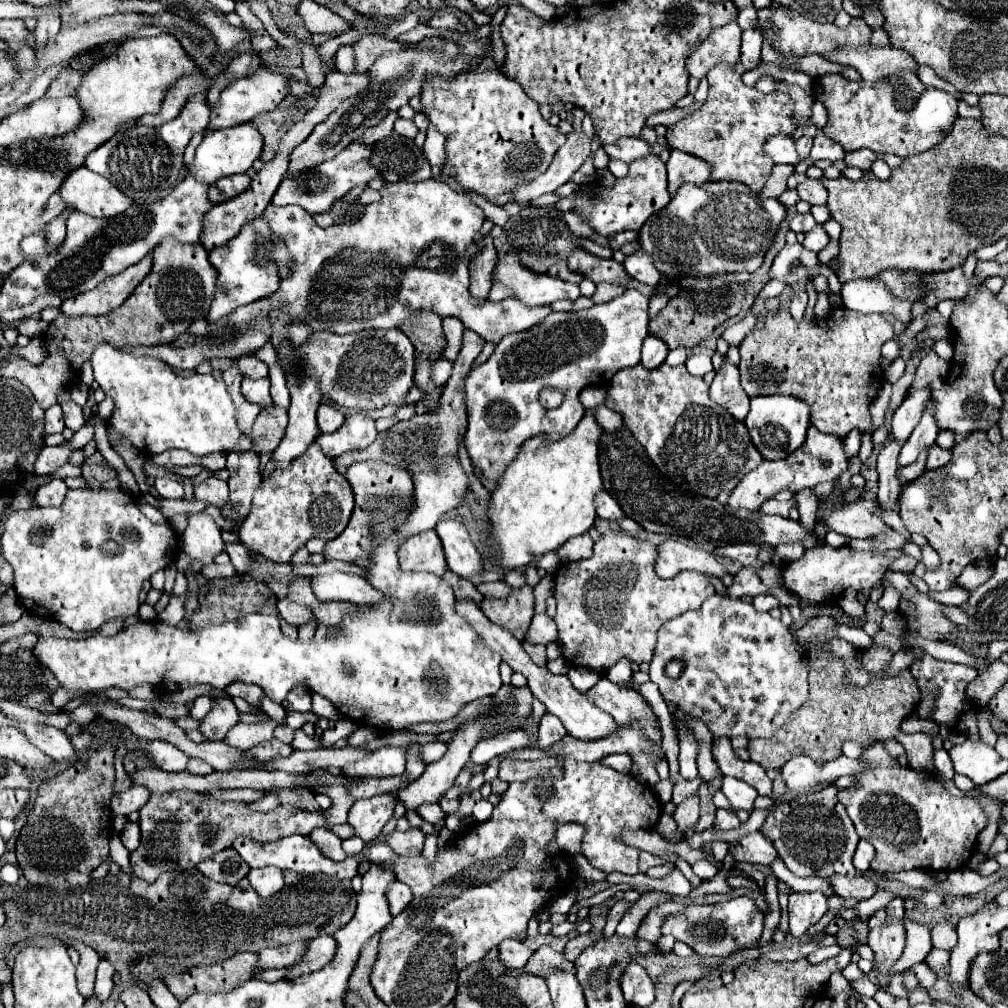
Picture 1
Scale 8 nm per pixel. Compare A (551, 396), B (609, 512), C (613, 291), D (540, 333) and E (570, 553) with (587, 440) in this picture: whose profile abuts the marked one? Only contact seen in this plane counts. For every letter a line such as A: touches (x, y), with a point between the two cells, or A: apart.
A: apart
B: touches (594, 502)
C: apart
D: touches (541, 435)
E: touches (570, 538)

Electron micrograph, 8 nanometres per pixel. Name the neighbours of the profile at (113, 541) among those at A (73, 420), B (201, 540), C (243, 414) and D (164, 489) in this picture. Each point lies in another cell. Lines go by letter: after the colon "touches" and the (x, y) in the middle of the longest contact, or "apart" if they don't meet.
A: apart
B: touches (179, 544)
C: apart
D: apart

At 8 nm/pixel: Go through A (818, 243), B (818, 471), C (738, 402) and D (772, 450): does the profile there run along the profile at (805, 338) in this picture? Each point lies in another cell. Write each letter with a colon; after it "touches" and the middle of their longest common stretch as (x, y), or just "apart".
A: apart
B: touches (826, 433)
C: touches (741, 383)
D: touches (793, 396)

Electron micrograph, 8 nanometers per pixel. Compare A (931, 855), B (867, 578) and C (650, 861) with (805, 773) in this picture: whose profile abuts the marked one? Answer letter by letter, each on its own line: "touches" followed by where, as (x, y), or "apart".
A: touches (864, 765)
B: apart
C: apart

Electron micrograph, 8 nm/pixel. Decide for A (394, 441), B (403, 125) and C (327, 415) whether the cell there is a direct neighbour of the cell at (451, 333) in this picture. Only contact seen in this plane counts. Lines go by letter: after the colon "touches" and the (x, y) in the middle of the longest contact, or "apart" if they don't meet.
A: touches (461, 345)
B: apart
C: apart

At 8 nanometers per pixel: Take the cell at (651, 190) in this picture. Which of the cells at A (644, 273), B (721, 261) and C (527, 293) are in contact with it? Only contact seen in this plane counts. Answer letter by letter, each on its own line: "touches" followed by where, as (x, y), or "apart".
A: apart
B: touches (653, 213)
C: apart

